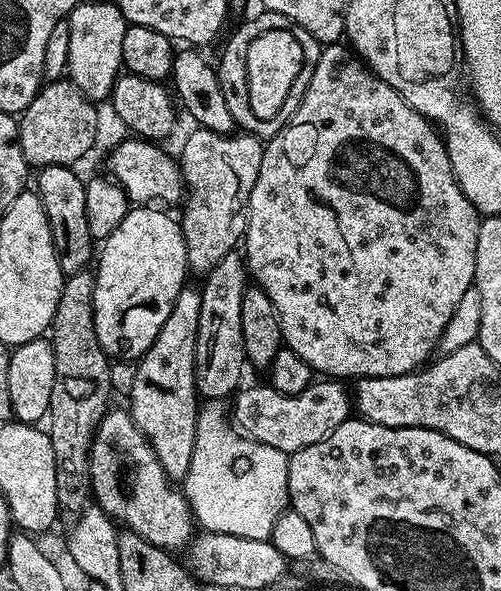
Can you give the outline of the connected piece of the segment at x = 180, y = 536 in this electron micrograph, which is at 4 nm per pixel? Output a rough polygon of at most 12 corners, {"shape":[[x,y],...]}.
{"shape":[[112,407],[91,439],[91,495],[158,548],[193,513],[133,422]]}

